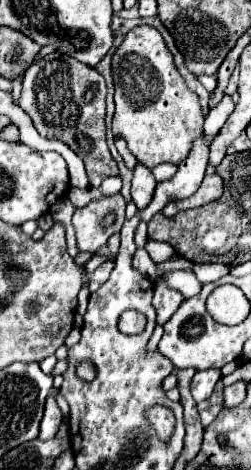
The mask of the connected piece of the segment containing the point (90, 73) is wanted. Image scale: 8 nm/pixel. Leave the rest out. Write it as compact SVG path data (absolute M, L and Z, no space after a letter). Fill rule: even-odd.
M51 52L27 68L19 106L31 116L41 136L65 142L85 162L89 186L99 188L107 176L119 174L105 142L105 80L95 68L67 54Z

